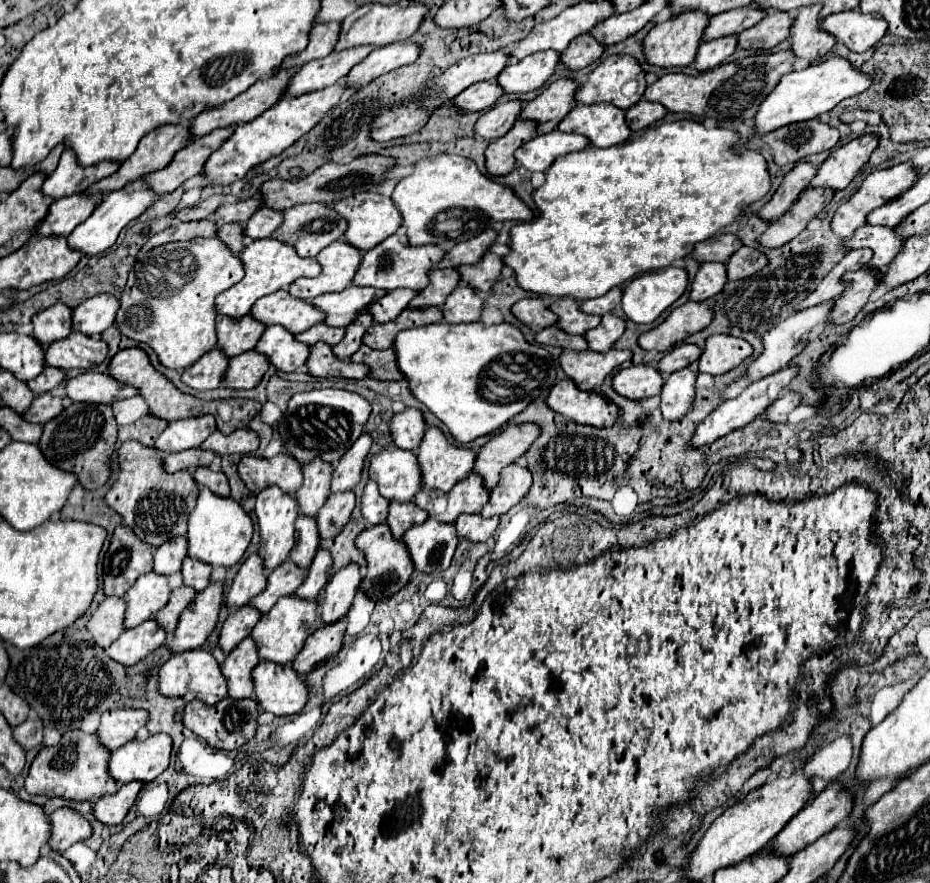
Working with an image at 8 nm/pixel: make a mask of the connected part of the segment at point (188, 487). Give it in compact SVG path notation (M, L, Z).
M138 441L122 443L118 449L118 479L104 495L106 505L122 515L122 523L152 549L160 547L172 537L186 535L186 517L190 509L194 509L194 499L200 493L190 471L178 471L172 475L162 473L162 459L156 459L156 453L158 449L144 447Z

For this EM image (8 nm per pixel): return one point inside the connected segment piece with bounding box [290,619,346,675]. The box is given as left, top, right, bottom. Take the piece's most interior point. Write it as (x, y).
(322, 644)

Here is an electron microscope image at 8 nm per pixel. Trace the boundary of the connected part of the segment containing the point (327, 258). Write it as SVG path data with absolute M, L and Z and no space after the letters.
M334 241L316 255L316 261L322 267L322 273L314 279L298 279L288 287L292 297L310 301L324 293L342 291L350 285L362 255L358 249L350 249L344 241Z

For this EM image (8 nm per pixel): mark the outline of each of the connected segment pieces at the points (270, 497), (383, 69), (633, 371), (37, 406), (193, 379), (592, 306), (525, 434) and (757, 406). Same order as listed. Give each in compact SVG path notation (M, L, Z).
M278 487L264 489L262 493L256 495L254 513L260 529L260 539L264 541L264 551L260 551L260 555L264 557L266 571L272 571L274 567L278 567L288 559L290 549L294 547L294 521L298 517L298 503L294 501L294 497L280 493Z
M400 41L400 43L376 47L360 65L356 65L352 69L352 73L348 73L346 81L352 87L364 87L370 81L374 81L376 77L380 77L392 69L414 63L418 59L420 51L422 49L410 41Z
M632 365L626 369L620 369L614 379L612 379L612 389L626 397L626 399L644 399L644 397L654 397L662 389L662 375L654 367L646 365Z
M46 393L46 395L38 395L38 397L32 401L30 409L28 409L22 417L24 417L24 421L28 421L28 423L44 425L46 421L54 419L60 411L62 411L62 399L56 399L56 397L52 397L50 393Z
M212 349L182 371L182 381L198 391L216 389L222 383L222 373L226 373L226 365L226 357L222 357L218 349Z
M614 287L606 295L596 297L596 299L590 299L590 301L584 301L578 307L580 307L582 313L590 313L590 315L600 315L602 317L602 315L610 313L620 303L620 299L622 299L622 289L620 287Z
M524 423L518 427L506 427L500 435L494 435L484 447L480 447L472 473L482 477L484 487L490 491L498 485L500 471L514 463L538 437L538 425Z
M786 367L786 369L782 369L782 371L778 371L778 373L770 375L770 377L764 377L762 381L750 383L736 399L730 399L730 401L720 403L720 405L696 427L696 433L694 433L694 437L690 439L690 447L698 449L698 447L704 447L704 445L710 445L710 443L714 443L716 439L720 439L720 437L724 437L724 435L728 435L728 433L732 433L732 431L736 431L736 429L742 429L742 427L746 427L748 423L752 423L758 415L764 413L764 409L778 397L778 393L780 393L794 377L796 377L796 367Z

